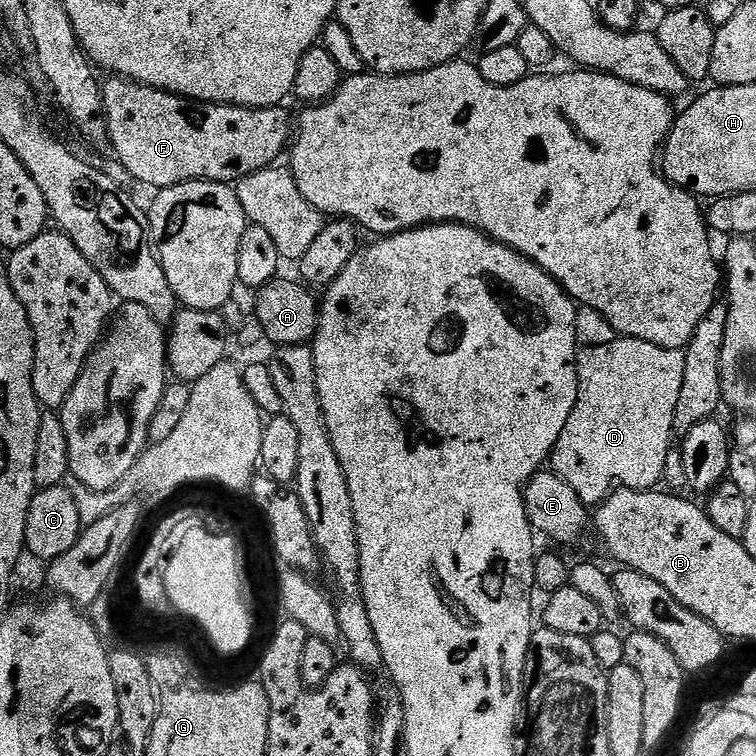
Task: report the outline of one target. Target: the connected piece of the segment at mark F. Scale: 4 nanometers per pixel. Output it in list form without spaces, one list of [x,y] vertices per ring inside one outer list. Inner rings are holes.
[[[113,75],[105,79],[102,84],[104,90],[104,121],[108,124],[107,143],[112,144],[120,164],[140,184],[149,184],[152,190],[169,188],[175,184],[185,184],[191,180],[213,180],[219,184],[235,185],[237,181],[246,178],[247,175],[262,171],[264,168],[273,167],[280,155],[285,155],[290,141],[294,136],[294,116],[287,112],[287,107],[274,108],[243,108],[237,104],[206,104],[202,100],[188,100],[184,96],[175,96],[172,92],[164,92],[160,88],[147,88],[144,84],[137,84],[135,80],[129,80],[123,76]]]

